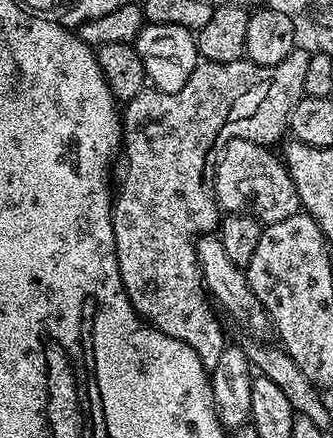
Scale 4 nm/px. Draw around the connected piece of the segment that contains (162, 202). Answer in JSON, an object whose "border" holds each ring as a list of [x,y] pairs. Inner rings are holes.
{"border":[[[296,49],[285,61],[277,61],[272,67],[262,67],[246,57],[228,63],[203,61],[177,93],[145,89],[137,93],[137,97],[126,100],[121,111],[123,172],[119,175],[119,192],[114,192],[111,204],[118,282],[122,290],[123,287],[127,290],[127,299],[135,306],[132,307],[134,314],[165,333],[167,338],[185,341],[185,345],[201,357],[201,365],[208,369],[217,365],[225,340],[223,327],[215,316],[216,308],[203,285],[195,244],[200,237],[212,234],[221,218],[215,196],[216,152],[234,139],[275,145],[288,134],[287,122],[293,105],[304,96],[305,72],[311,54],[310,50]]]}

